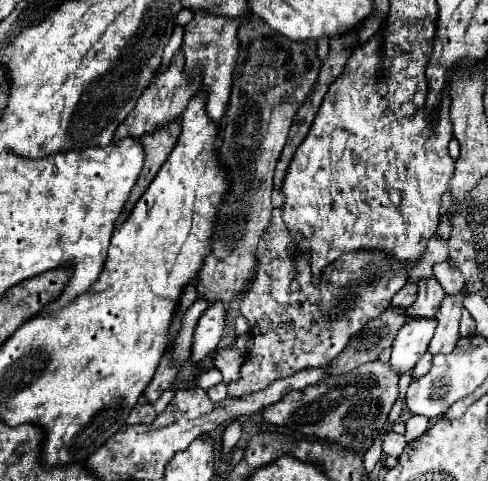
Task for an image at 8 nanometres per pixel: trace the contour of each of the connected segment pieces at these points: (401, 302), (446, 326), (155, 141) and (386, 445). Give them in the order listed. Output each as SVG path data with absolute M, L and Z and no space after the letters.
M405 284L401 288L401 292L397 292L393 296L391 308L395 308L395 310L401 310L403 308L405 310L405 308L409 308L415 302L415 298L417 298L417 286L415 284Z
M465 290L459 292L457 296L445 296L445 300L441 302L441 308L435 316L437 330L429 344L429 352L433 356L453 352L457 346L459 318L461 318L461 310L463 310L463 294L465 294Z
M173 120L169 126L153 132L153 134L147 134L141 138L141 146L145 150L145 162L143 162L143 168L141 168L141 174L139 174L139 180L137 184L133 186L131 190L131 196L127 200L127 208L125 212L121 214L121 218L117 220L117 226L127 218L131 206L143 196L143 192L147 190L147 186L153 182L153 178L157 176L159 168L165 164L165 160L169 158L171 150L175 148L177 140L179 140L179 134L181 134L181 122L179 120Z
M389 430L389 432L383 436L383 452L389 454L389 456L395 456L395 458L397 458L397 456L403 452L405 444L407 444L405 436L403 436L403 434L397 434L397 432L393 432L393 430Z

